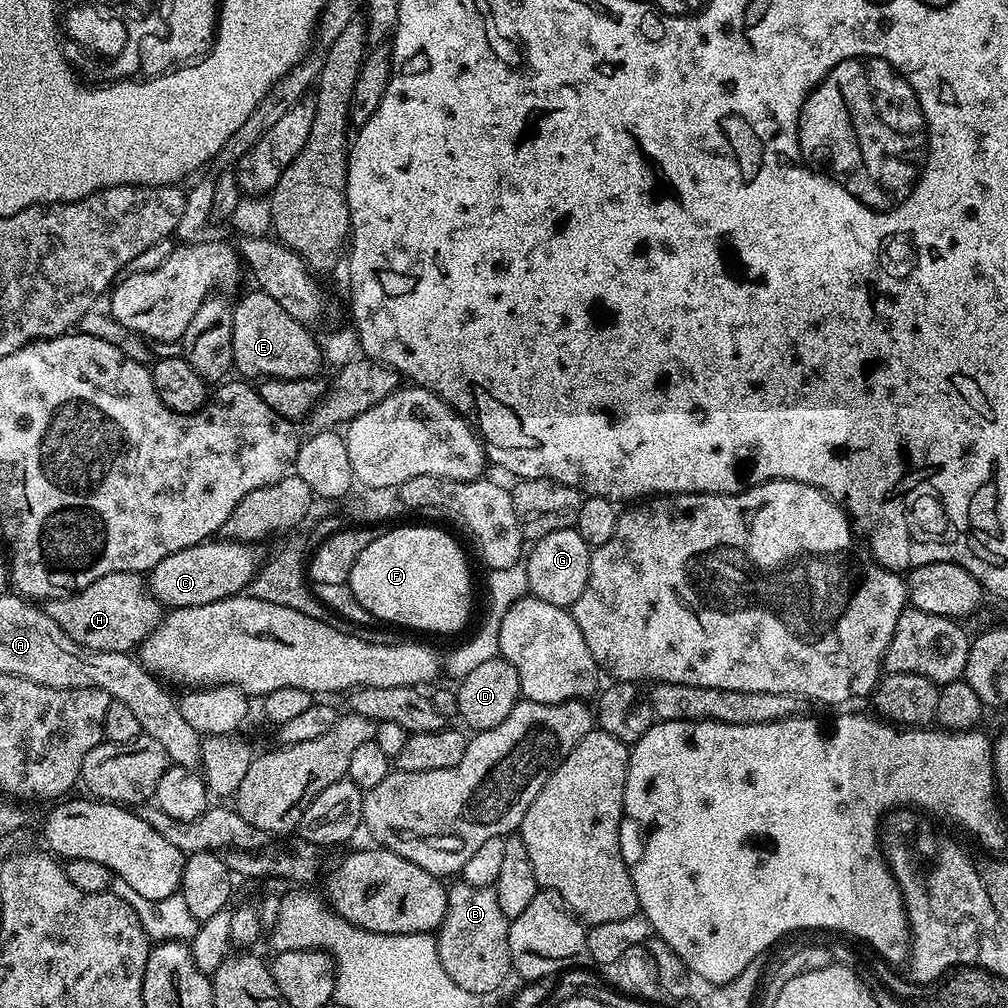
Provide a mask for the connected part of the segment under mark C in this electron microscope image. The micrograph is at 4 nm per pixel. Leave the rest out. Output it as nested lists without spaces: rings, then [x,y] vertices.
[[[213,538],[186,550],[178,550],[178,554],[162,558],[162,562],[147,573],[148,589],[159,604],[168,610],[206,606],[222,598],[241,595],[266,559],[265,553],[260,553],[256,548],[259,547],[252,542]]]

